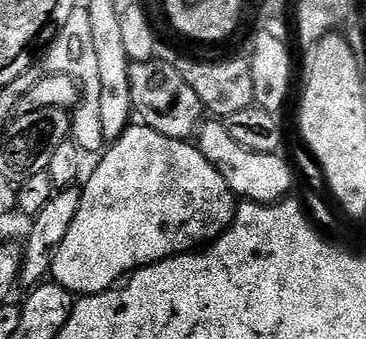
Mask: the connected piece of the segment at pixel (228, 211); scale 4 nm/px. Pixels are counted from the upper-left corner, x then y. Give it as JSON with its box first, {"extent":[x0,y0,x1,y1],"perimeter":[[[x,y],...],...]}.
{"extent":[51,124,238,296],"perimeter":[[[133,124],[108,149],[109,151],[102,156],[101,163],[94,168],[93,175],[90,178],[88,175],[84,179],[81,199],[79,200],[79,212],[75,216],[71,228],[67,228],[67,236],[63,236],[63,244],[59,244],[59,248],[55,252],[55,260],[51,271],[52,281],[58,282],[60,286],[67,288],[75,296],[101,294],[105,290],[114,289],[122,279],[135,270],[141,270],[145,266],[161,262],[164,258],[174,258],[177,254],[188,254],[214,242],[233,223],[233,215],[237,212],[238,203],[235,201],[233,189],[227,184],[227,180],[223,180],[223,176],[215,167],[203,157],[200,149],[192,141],[180,142],[155,132],[147,125]]]}

